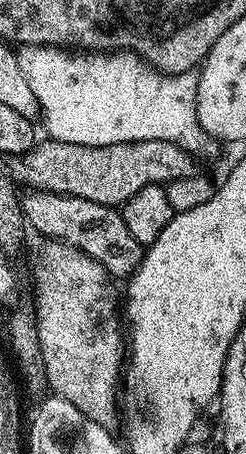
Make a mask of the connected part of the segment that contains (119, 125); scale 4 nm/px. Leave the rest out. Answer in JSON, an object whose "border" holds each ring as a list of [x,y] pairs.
{"border":[[[23,46],[17,56],[28,86],[32,93],[36,93],[41,118],[46,118],[45,134],[51,139],[89,147],[159,139],[179,143],[195,157],[210,155],[214,151],[215,140],[202,128],[196,113],[198,77],[194,71],[186,71],[182,75],[166,75],[132,51],[75,53],[60,47]]]}

